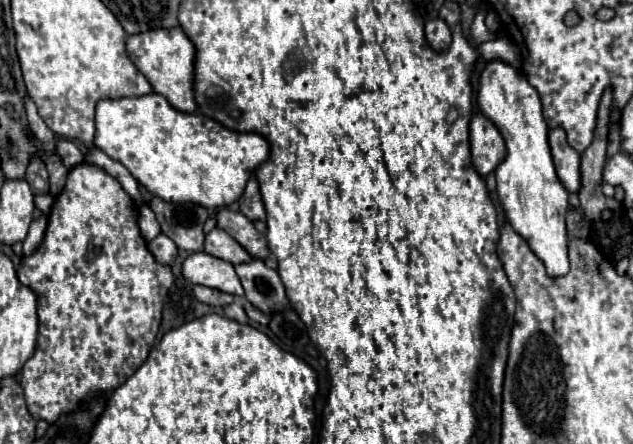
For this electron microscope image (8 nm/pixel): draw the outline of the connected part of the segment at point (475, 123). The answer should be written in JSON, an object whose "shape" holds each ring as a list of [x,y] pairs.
{"shape":[[[474,113],[470,121],[470,151],[472,163],[482,177],[494,171],[506,155],[506,145],[500,131],[482,113]]]}

